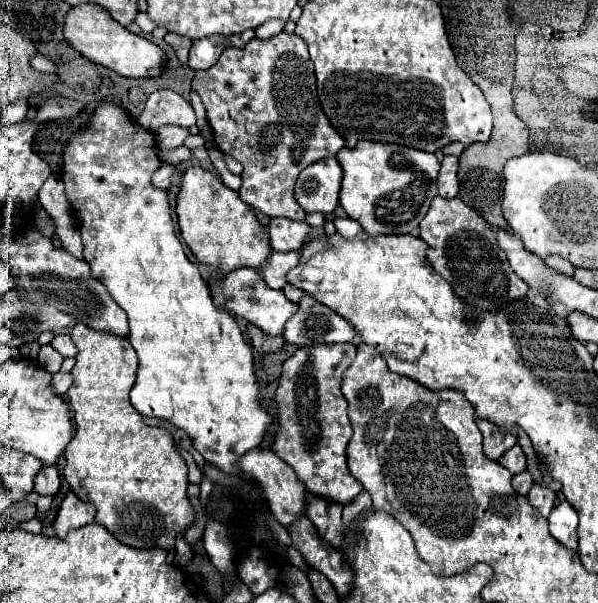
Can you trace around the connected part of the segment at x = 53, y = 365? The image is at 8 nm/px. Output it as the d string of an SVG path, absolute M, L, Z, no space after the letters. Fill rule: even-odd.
M42 345L38 351L38 359L40 359L40 367L46 369L48 373L56 373L64 361L64 357L50 345Z

